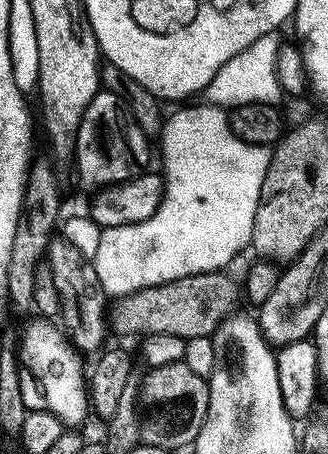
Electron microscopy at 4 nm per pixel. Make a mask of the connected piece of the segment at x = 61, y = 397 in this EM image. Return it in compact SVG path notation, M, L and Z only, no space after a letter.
M37 317L34 323L29 323L25 327L25 332L19 335L19 363L23 370L20 372L20 381L24 386L29 387L29 399L34 405L43 402L44 410L48 411L54 419L58 419L66 428L77 429L86 422L87 415L87 375L81 371L81 363L77 360L78 352L68 334L60 326L52 327L52 322L44 318Z

